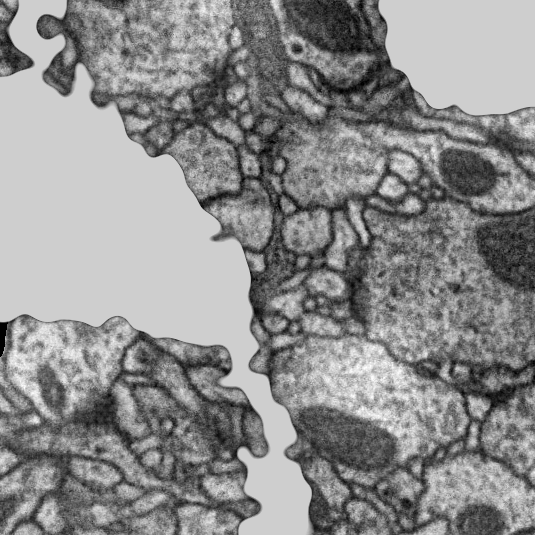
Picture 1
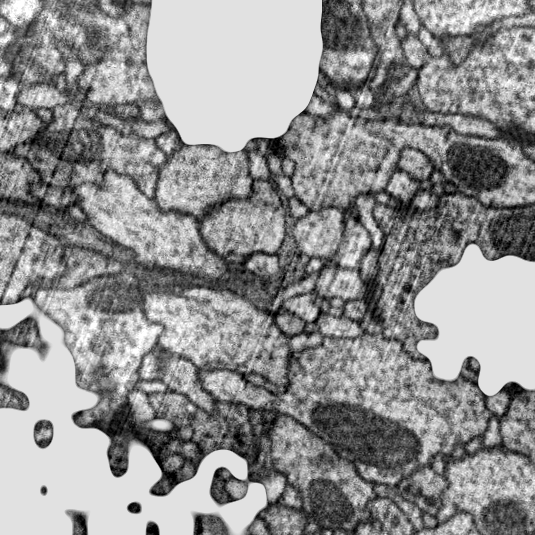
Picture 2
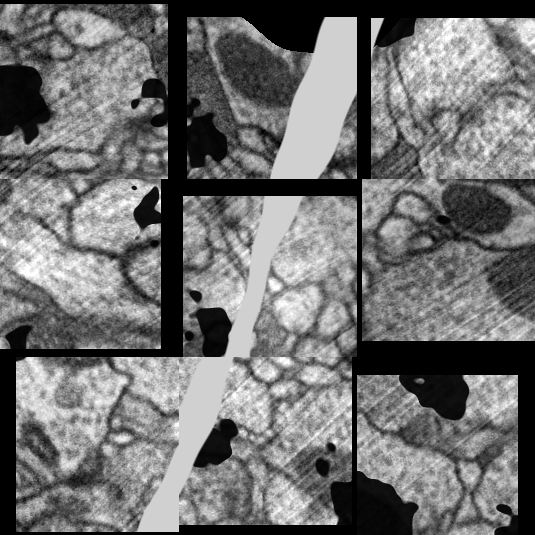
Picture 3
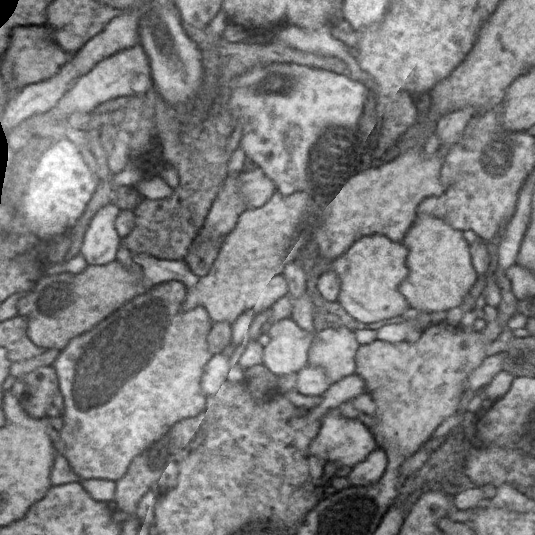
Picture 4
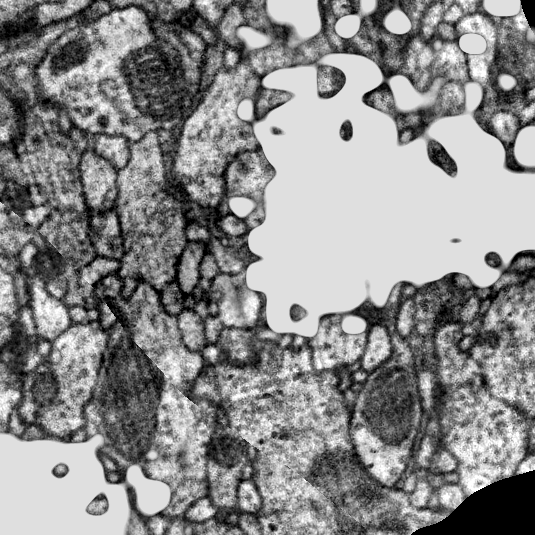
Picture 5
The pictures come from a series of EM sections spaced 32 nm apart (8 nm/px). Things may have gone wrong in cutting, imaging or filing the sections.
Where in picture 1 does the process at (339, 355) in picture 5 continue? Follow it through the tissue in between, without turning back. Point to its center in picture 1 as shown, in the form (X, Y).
(391, 188)

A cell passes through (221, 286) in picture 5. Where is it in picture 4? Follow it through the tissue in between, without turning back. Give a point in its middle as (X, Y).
(285, 354)

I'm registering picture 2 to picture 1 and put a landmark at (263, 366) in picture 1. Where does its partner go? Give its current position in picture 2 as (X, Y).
(280, 368)

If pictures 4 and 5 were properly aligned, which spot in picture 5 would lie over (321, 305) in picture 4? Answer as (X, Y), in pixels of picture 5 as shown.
(238, 244)

